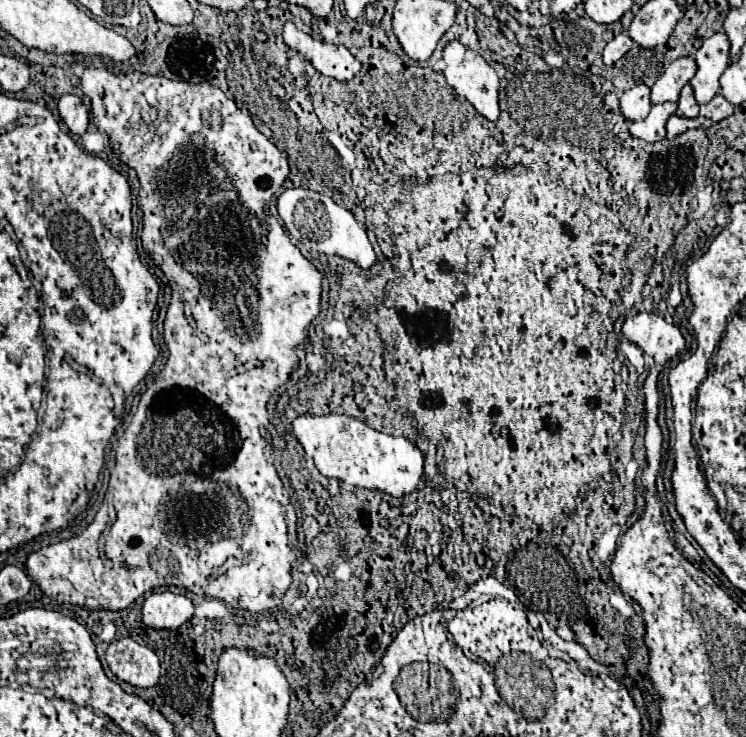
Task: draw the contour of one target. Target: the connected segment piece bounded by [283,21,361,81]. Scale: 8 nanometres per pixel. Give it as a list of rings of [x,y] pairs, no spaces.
[[[291,21],[283,27],[283,41],[293,51],[301,53],[321,75],[333,77],[337,81],[349,81],[361,69],[361,63],[349,53],[347,47],[317,41],[311,35],[299,31]]]

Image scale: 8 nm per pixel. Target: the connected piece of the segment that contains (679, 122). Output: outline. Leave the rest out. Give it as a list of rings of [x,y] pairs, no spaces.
[[[671,115],[669,121],[667,121],[667,139],[675,139],[677,135],[685,133],[687,129],[697,129],[697,127],[703,127],[703,129],[709,129],[713,125],[711,119],[705,119],[705,117],[695,117],[695,119],[683,119],[683,117],[677,117],[677,115]]]

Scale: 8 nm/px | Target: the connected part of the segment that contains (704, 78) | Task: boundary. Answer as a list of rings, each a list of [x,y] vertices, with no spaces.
[[[725,33],[705,39],[695,53],[697,73],[689,81],[699,105],[709,103],[719,93],[719,75],[729,65],[729,41]]]

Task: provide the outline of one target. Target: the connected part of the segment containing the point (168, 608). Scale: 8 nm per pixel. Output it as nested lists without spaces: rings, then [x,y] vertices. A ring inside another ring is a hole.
[[[171,591],[151,593],[141,607],[141,621],[151,629],[179,629],[193,617],[193,603],[185,595]]]

